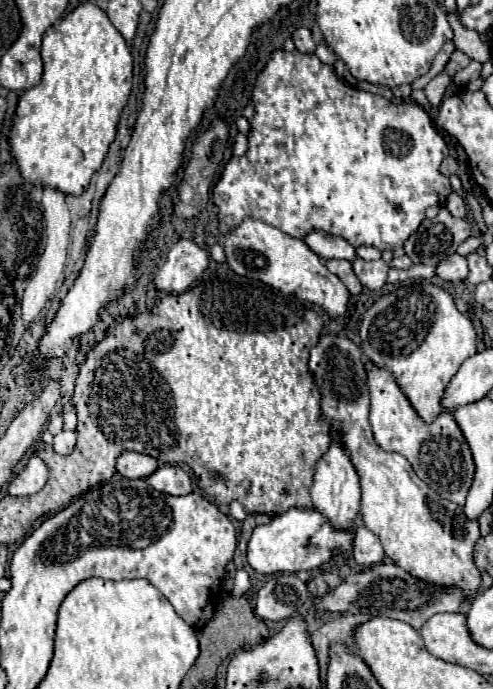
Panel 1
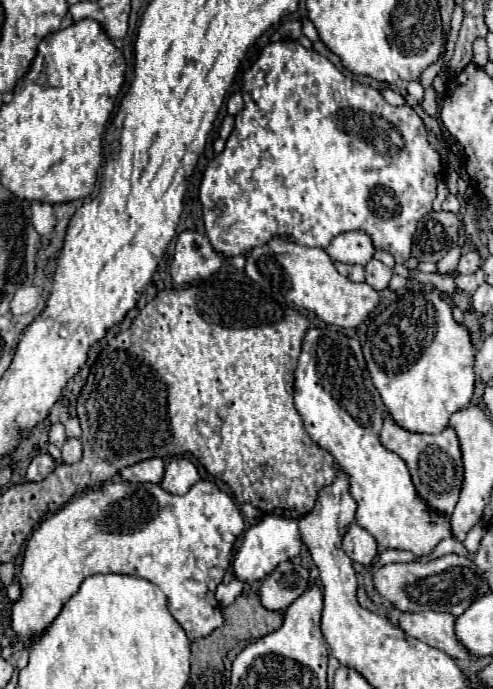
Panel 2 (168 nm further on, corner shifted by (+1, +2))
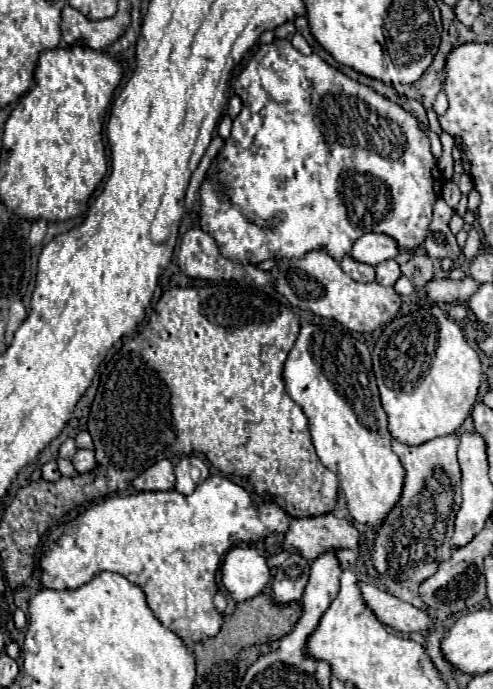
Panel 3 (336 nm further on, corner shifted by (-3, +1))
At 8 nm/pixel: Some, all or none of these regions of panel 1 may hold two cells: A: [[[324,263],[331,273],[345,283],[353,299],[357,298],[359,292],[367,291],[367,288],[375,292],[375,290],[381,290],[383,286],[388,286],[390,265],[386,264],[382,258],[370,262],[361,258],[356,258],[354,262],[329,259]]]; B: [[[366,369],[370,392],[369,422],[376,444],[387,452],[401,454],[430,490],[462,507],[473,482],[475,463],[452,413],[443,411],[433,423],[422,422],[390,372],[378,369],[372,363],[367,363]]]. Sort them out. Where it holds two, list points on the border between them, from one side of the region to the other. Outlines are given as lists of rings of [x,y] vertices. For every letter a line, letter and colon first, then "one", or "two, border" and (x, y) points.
A: two, border (352, 262), (352, 270), (363, 290)
B: one

